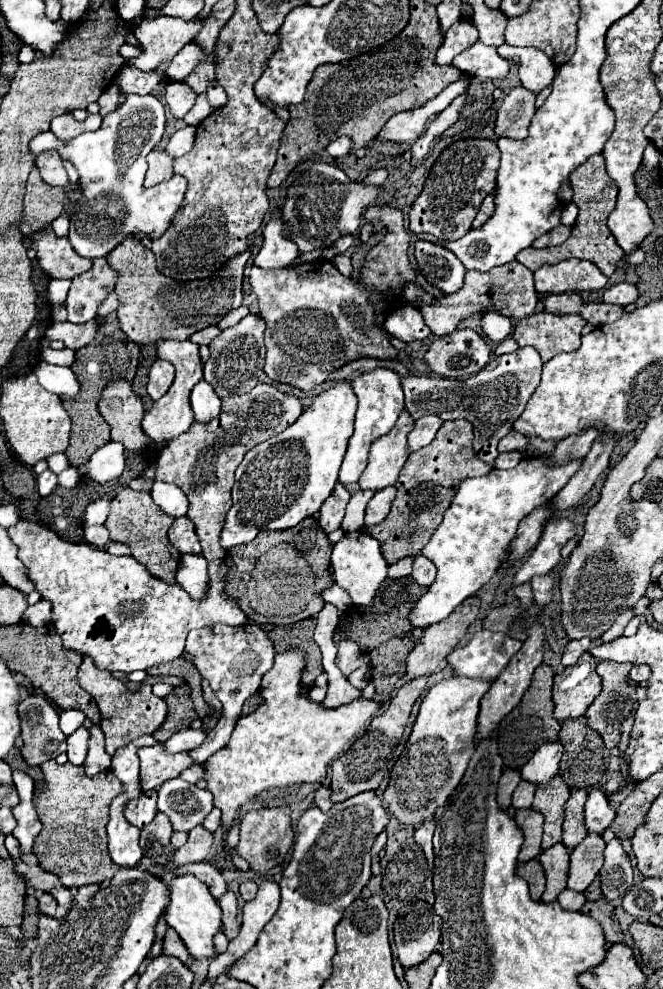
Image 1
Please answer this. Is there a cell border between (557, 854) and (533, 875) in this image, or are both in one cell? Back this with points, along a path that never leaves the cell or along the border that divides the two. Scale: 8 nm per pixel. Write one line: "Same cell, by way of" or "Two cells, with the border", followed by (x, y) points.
Two cells, with the border (538, 858), (540, 860), (540, 863), (542, 864), (546, 876), (545, 891), (542, 895), (541, 901)

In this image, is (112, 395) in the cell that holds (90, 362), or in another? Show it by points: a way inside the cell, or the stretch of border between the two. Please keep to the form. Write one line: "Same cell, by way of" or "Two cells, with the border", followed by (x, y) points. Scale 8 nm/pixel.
Two cells, with the border (111, 440), (110, 426), (101, 418), (101, 413), (98, 411), (99, 398), (107, 384), (123, 380), (131, 382)

